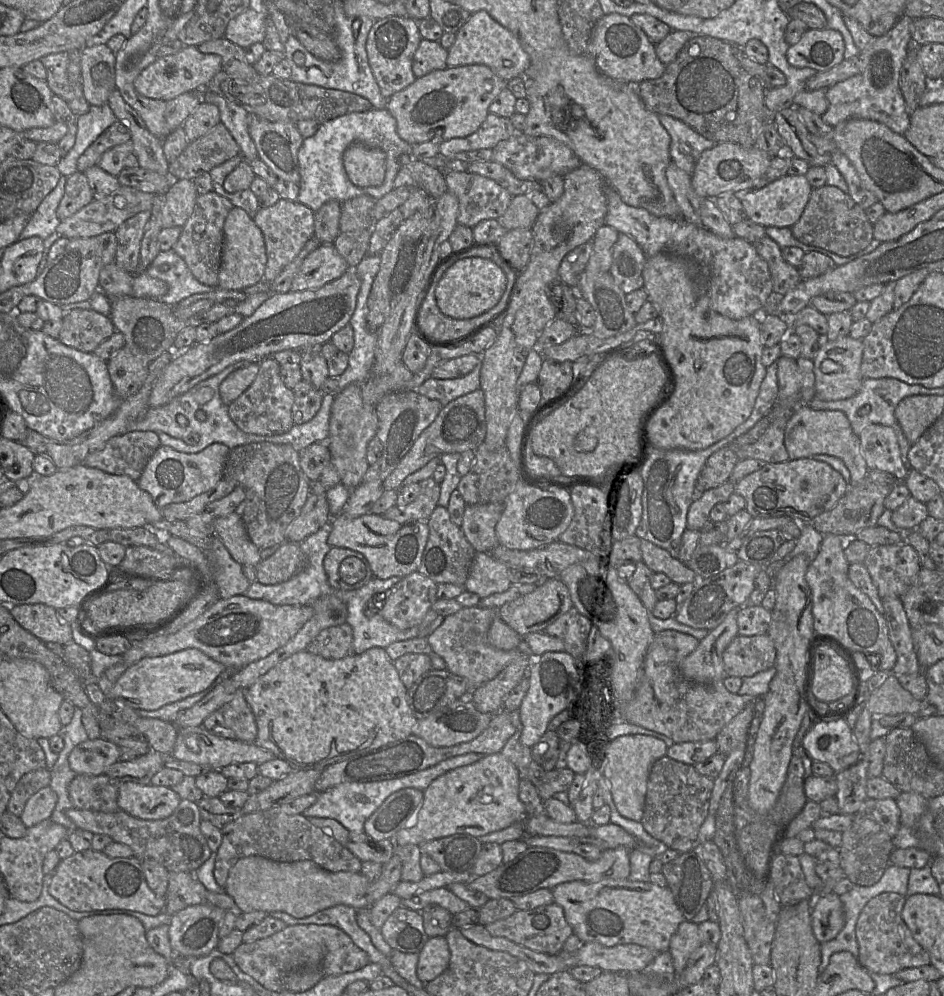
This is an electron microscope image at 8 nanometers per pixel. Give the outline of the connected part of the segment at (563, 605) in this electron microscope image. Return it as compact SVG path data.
M551 578L533 592L505 603L497 611L503 622L524 638L530 633L544 632L547 626L565 614L572 606L573 603L566 585L559 578Z

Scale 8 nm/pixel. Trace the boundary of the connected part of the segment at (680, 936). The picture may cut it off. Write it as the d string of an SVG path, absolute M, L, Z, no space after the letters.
M683 921L672 936L668 949L676 976L684 970L691 954L701 944L698 925L692 921Z

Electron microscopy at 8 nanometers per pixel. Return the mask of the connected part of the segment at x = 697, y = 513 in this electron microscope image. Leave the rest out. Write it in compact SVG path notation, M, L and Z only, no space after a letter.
M727 481L721 486L709 489L690 505L687 514L687 529L700 531L710 521L710 511L720 503L725 503L735 492L735 484Z

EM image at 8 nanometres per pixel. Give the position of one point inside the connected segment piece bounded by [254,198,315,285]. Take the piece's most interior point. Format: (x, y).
(286, 226)

